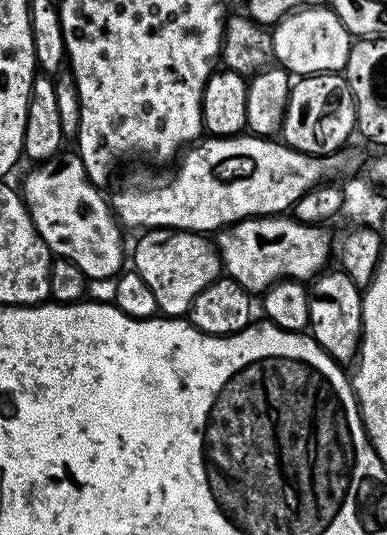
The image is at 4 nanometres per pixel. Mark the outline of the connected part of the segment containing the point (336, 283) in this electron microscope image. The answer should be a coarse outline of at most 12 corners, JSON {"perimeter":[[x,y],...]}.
{"perimeter":[[343,271],[308,286],[308,332],[334,361],[361,347],[359,286]]}

